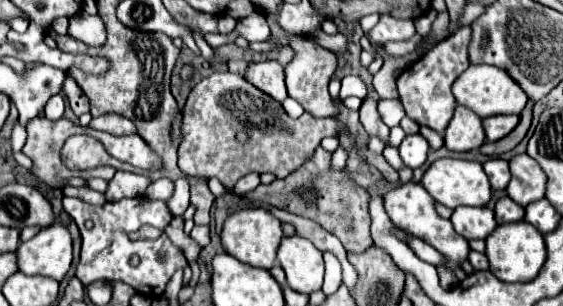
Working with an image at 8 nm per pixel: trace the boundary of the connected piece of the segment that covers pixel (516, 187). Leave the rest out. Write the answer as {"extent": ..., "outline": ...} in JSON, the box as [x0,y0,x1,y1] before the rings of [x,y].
{"extent":[506,155,546,207],"outline":[[[514,155],[510,159],[510,171],[512,179],[506,187],[506,193],[522,207],[526,207],[532,201],[538,201],[544,197],[546,189],[546,175],[542,173],[542,167],[530,159],[530,155]]]}

